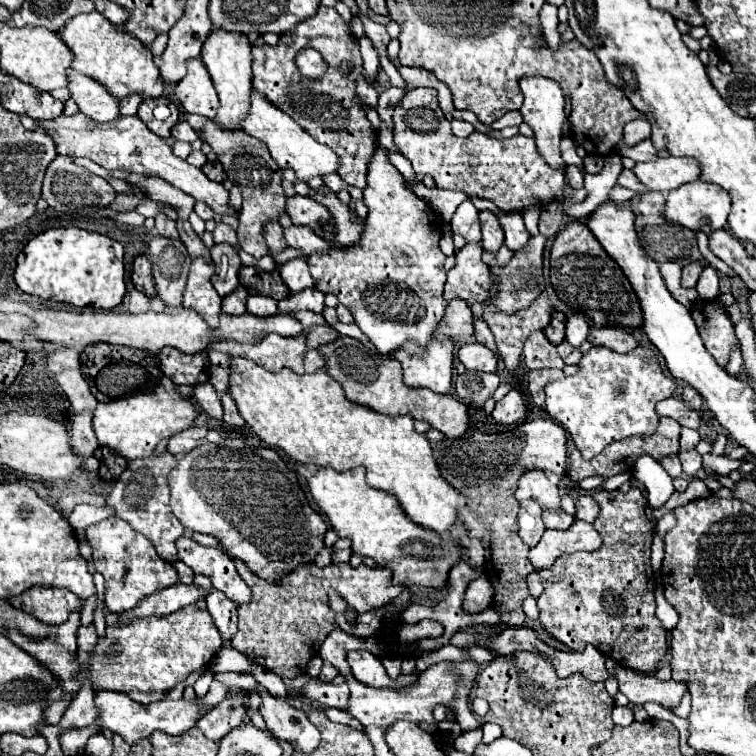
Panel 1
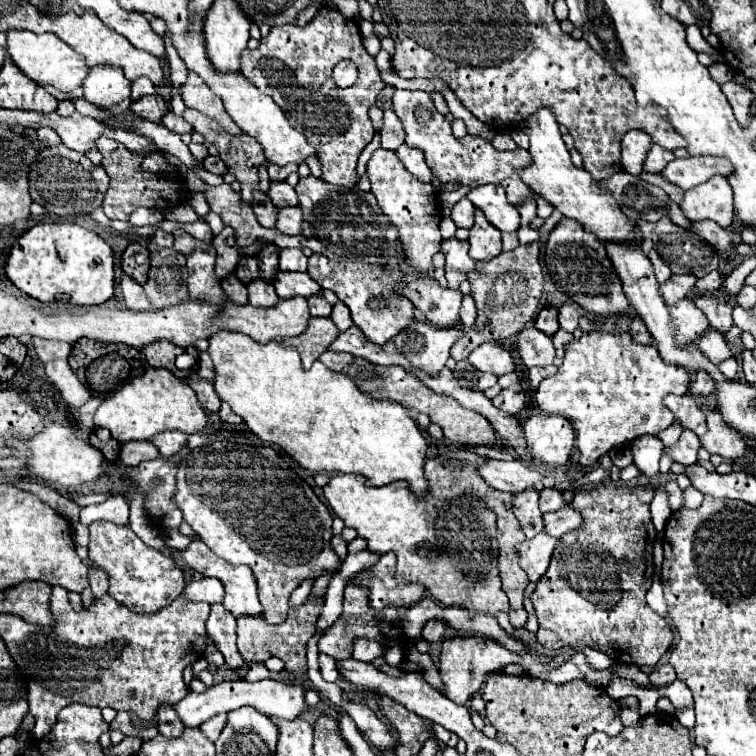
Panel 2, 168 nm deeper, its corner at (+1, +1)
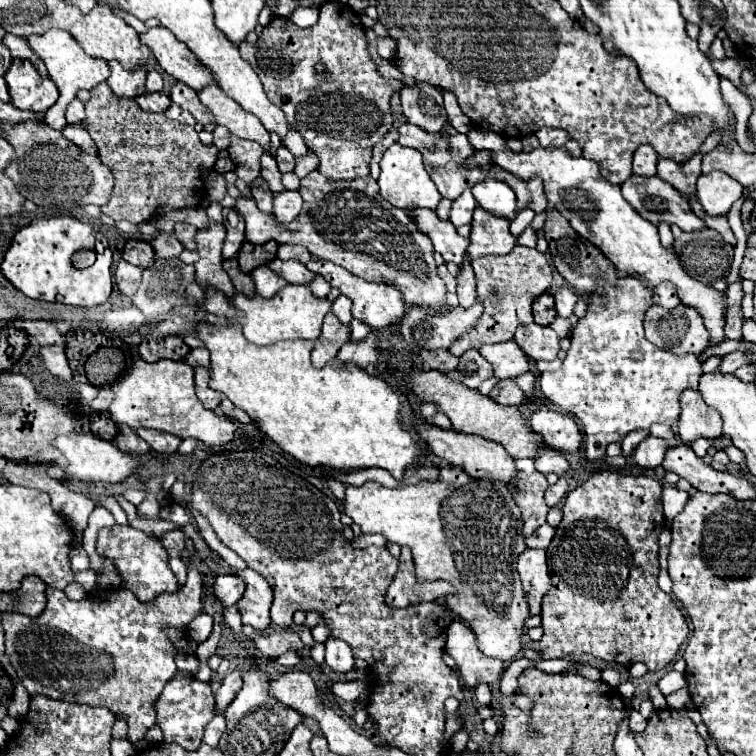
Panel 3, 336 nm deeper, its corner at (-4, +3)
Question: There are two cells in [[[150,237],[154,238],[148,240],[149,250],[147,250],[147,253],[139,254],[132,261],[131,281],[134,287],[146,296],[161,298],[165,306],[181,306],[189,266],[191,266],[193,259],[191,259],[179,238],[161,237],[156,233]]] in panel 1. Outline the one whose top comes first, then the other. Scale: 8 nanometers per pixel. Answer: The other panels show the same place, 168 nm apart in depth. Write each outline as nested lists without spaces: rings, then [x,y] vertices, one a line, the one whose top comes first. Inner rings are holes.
[[[152,234],[147,253],[151,261],[153,285],[156,295],[165,306],[181,306],[187,284],[189,266],[193,259],[179,238],[166,238]]]
[[[148,253],[139,254],[132,261],[132,282],[138,291],[146,296],[156,297],[156,288],[153,285],[153,275],[151,270],[151,261]]]

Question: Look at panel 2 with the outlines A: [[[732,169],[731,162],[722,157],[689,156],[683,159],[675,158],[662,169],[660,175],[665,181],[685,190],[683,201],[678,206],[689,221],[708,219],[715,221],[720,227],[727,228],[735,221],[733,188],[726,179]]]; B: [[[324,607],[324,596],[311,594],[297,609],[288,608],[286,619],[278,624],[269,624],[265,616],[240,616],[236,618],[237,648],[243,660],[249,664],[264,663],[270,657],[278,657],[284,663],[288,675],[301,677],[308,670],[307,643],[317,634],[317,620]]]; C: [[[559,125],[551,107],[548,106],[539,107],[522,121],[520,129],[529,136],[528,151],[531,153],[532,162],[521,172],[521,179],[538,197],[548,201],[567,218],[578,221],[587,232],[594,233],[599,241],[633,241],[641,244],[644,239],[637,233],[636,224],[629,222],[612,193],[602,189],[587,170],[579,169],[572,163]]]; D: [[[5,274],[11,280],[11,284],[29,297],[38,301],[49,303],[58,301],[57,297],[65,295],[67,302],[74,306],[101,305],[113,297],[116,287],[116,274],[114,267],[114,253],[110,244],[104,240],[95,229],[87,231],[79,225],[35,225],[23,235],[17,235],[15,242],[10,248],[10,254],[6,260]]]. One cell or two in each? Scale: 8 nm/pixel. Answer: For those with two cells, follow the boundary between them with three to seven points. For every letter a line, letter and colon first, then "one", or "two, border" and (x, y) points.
A: two, border (725, 177), (721, 174), (715, 174), (707, 180), (685, 190)
B: one
C: one
D: one

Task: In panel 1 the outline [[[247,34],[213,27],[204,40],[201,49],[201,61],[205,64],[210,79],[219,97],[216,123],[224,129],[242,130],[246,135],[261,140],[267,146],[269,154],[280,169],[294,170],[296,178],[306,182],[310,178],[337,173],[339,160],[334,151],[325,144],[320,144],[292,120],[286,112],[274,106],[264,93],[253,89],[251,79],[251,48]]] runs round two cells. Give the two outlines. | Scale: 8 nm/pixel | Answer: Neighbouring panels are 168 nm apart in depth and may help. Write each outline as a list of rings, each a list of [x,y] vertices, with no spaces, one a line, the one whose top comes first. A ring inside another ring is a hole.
[[[213,27],[204,40],[201,49],[201,61],[205,64],[210,79],[219,97],[216,123],[224,129],[238,129],[250,107],[251,83],[251,48],[253,47],[247,34],[228,31],[225,28]]]
[[[255,89],[251,90],[250,107],[247,112],[244,120],[241,120],[239,124],[240,130],[246,135],[264,142],[273,161],[280,166],[280,169],[290,168],[294,170],[296,178],[303,182],[315,176],[323,178],[328,174],[337,173],[339,160],[336,153],[325,144],[320,144],[314,140],[306,130],[292,120],[291,116],[282,112],[270,100],[266,99],[264,93]]]

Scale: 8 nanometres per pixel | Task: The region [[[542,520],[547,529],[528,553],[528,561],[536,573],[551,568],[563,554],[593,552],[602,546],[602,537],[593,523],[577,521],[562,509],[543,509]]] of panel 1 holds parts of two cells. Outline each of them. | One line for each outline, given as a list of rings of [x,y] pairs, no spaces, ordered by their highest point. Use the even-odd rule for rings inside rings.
[[[543,509],[542,520],[547,529],[554,530],[566,530],[568,527],[572,526],[575,521],[574,516],[566,514],[562,509],[558,510],[547,510]]]
[[[577,521],[566,530],[546,529],[536,546],[530,547],[528,561],[536,573],[551,568],[563,554],[593,552],[602,546],[602,537],[593,523]]]

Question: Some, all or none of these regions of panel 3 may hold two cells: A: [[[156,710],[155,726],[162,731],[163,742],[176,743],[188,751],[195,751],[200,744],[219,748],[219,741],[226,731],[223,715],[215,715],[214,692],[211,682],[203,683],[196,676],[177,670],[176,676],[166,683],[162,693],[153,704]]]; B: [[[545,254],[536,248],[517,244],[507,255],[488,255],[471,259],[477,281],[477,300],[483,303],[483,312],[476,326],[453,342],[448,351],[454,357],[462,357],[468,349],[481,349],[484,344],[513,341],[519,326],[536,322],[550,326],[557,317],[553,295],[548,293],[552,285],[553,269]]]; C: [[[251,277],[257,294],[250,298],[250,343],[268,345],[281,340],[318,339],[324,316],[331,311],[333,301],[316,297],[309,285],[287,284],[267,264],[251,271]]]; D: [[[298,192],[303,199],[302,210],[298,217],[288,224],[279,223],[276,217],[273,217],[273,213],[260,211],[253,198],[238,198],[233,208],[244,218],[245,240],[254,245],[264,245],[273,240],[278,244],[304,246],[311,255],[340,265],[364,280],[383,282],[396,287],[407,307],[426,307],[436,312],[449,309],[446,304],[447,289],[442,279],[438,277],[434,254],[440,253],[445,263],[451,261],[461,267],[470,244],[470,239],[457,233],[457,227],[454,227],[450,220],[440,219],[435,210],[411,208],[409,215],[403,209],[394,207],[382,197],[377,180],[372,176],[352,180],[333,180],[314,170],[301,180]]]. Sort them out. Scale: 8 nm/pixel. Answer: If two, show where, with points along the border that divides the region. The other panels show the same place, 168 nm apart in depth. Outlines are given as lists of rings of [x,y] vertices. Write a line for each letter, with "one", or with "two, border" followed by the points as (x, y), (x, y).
A: two, border (215, 716), (206, 724), (203, 730), (201, 738), (203, 741)
B: two, border (547, 292), (542, 293), (531, 304), (534, 321)
C: two, border (286, 283), (274, 296), (264, 297), (256, 294)
D: two, border (410, 215), (411, 221), (429, 238), (435, 251)

